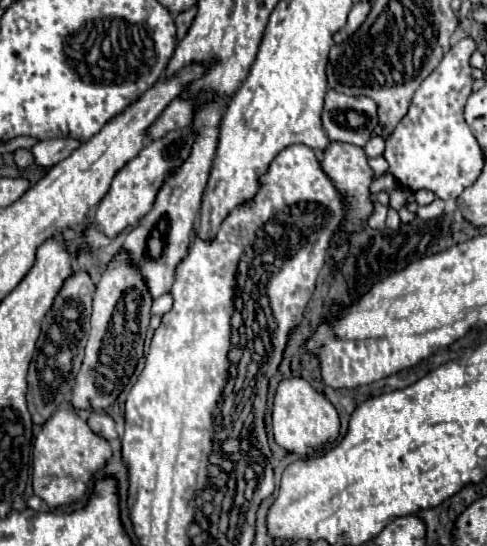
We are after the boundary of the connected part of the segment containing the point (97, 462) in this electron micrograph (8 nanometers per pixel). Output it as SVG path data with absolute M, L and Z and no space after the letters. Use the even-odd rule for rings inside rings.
M73 408L57 410L39 430L33 446L33 492L51 508L79 502L89 480L111 458L109 442L91 432L87 422Z

